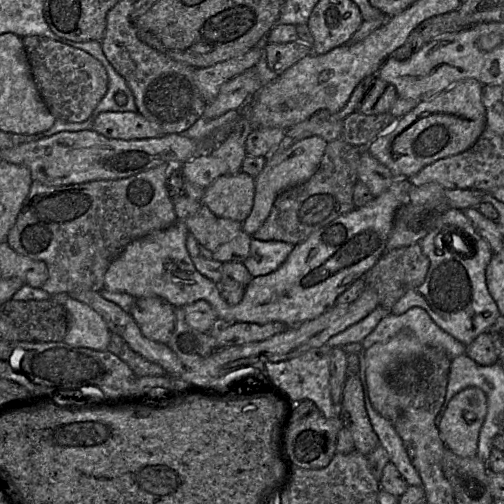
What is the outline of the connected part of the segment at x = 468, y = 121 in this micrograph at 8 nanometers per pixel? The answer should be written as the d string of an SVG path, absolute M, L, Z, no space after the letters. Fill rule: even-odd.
M463 79L432 99L418 102L391 129L373 140L367 146L368 152L386 166L395 179L407 179L437 160L466 151L486 126L482 87L475 79Z

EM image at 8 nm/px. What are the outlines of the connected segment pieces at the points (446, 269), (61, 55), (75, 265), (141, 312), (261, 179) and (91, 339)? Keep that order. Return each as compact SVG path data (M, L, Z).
M435 227L419 242L423 253L430 261L424 282L409 290L388 310L395 315L401 315L412 307L422 307L437 325L467 345L481 333L487 332L501 315L486 284L486 268L493 256L493 251L478 232L474 232L476 242L475 247L472 246L472 252L468 244L468 251L459 247L460 243L464 243L460 236L456 238L456 242L450 236L448 246L444 245L439 249L436 245L439 234L439 229Z
M26 36L22 42L36 87L52 115L66 122L87 120L108 88L103 65L87 52L45 36Z
M163 163L127 178L94 180L72 185L48 186L33 181L5 242L17 253L45 262L48 278L42 285L42 290L50 294L99 292L103 289L104 276L110 264L128 244L165 229L178 220L172 199L166 191L166 179L172 167L169 163Z
M160 297L138 298L129 313L145 337L168 343L175 326L174 307L170 303Z
M312 136L300 140L287 149L277 149L266 157L262 171L254 178L255 197L249 216L242 230L252 236L268 218L276 197L284 190L303 184L318 170L327 143L323 138Z
M72 298L64 303L64 308L68 328L63 341L73 347L106 351L111 332L102 317L88 305Z

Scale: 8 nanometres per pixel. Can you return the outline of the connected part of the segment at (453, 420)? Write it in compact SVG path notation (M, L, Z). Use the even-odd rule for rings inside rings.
M467 387L455 394L439 424L445 446L460 457L476 456L487 410L487 396L479 387Z

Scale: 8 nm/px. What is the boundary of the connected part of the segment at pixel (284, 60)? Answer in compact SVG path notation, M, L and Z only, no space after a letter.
M299 41L267 44L264 51L267 67L277 76L283 74L310 52L311 47Z

